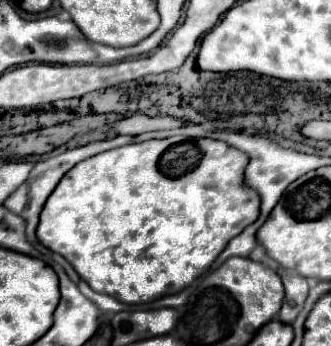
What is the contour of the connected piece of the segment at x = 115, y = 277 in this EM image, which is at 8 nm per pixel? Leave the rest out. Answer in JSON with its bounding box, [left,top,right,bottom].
[36,136,260,304]

